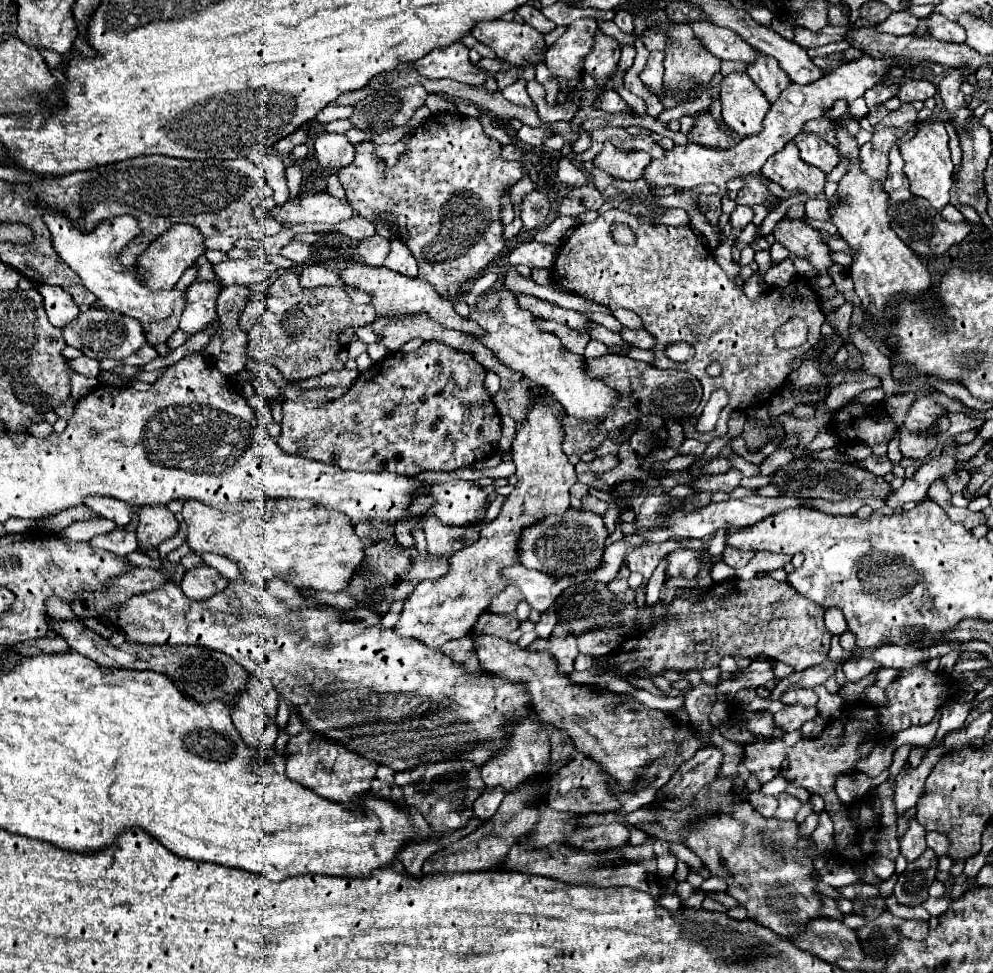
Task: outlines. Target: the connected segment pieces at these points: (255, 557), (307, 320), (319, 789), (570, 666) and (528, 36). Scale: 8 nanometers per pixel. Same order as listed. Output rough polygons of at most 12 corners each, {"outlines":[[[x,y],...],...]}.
{"outlines":[[[184,502],[188,546],[246,582],[340,592],[364,558],[342,512]],[[296,270],[266,294],[248,354],[288,380],[342,370],[376,316]],[[304,728],[286,776],[356,808],[376,762]],[[550,636],[546,652],[558,672],[570,674],[578,656],[576,638]],[[514,20],[478,22],[472,36],[512,66],[536,64],[538,30]]]}

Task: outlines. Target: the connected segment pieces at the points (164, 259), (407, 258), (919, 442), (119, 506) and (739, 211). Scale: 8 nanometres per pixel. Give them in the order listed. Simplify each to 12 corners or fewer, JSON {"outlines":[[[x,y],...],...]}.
{"outlines":[[[174,224],[138,258],[142,280],[172,288],[204,254],[202,232]],[[396,238],[384,266],[398,274],[418,274],[412,252]],[[900,430],[902,458],[924,458],[936,448],[936,438]],[[94,496],[94,512],[114,520],[118,528],[132,520],[138,508],[122,500]],[[736,206],[730,214],[732,228],[752,222],[750,206]]]}

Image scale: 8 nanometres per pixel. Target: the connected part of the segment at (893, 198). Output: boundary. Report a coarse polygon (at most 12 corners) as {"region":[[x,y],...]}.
{"region":[[898,146],[890,152],[890,226],[920,256],[944,254],[970,232],[908,190]]}

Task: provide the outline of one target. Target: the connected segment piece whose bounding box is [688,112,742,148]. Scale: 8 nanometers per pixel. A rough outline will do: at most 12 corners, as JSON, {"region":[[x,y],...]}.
{"region":[[698,116],[690,142],[730,148],[742,136],[724,134],[714,118]]}

